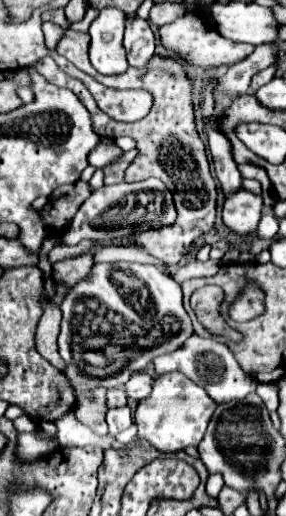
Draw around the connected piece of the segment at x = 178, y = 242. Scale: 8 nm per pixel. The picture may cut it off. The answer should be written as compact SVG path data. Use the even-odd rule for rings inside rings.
M66 30L60 38L56 52L68 58L76 68L96 78L100 84L110 86L114 90L146 90L152 94L154 104L144 120L138 122L116 122L116 120L94 120L96 134L104 138L118 138L118 136L132 136L138 144L136 148L140 154L134 158L134 164L126 170L126 182L138 182L146 180L150 176L160 178L166 188L174 196L174 206L178 212L178 218L174 224L162 226L158 230L140 230L130 232L128 236L122 236L122 240L132 240L140 250L148 252L150 256L164 262L164 266L174 266L180 262L180 258L190 250L192 242L206 234L216 218L216 184L208 170L208 160L204 152L204 142L198 138L196 126L194 126L194 110L192 110L192 98L190 98L190 80L182 70L176 70L176 60L166 60L154 56L150 60L150 66L144 70L128 68L124 74L118 76L104 76L94 70L94 66L88 60L88 36L84 32Z

